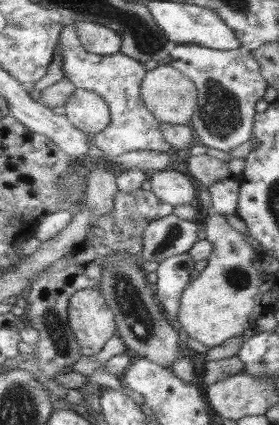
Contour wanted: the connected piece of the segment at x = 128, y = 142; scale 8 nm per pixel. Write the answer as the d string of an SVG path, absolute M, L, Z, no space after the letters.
M66 21L60 40L62 70L64 77L70 79L75 87L91 90L108 102L112 122L96 135L92 135L94 144L107 156L121 156L136 150L156 150L171 153L175 149L165 140L161 130L162 121L149 110L141 98L142 84L148 74L144 63L129 55L119 52L112 55L93 54L85 50L73 23Z

